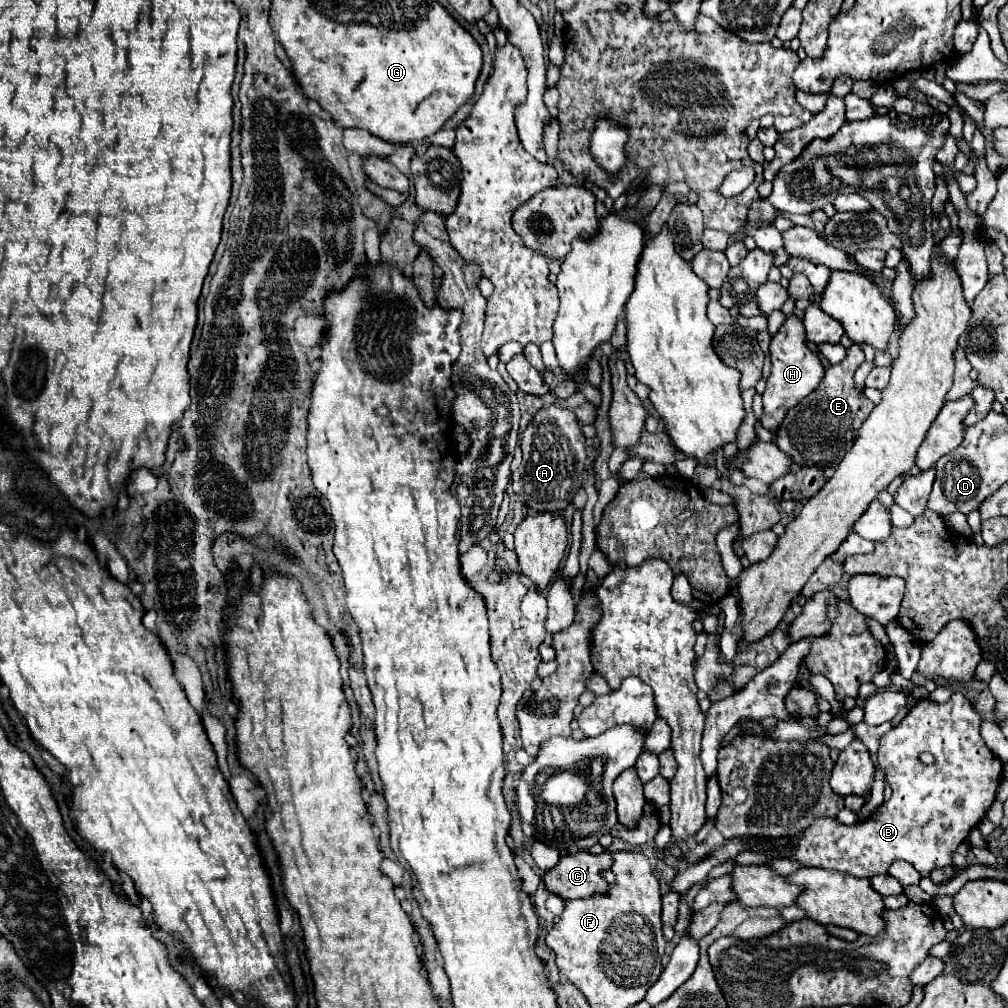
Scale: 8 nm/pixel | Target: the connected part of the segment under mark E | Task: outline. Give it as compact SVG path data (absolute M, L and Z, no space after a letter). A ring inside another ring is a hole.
M851 345L841 363L825 369L819 387L801 399L787 411L783 423L777 429L777 447L801 465L801 467L835 467L845 453L853 447L861 423L869 417L873 403L861 395L853 385L853 373L865 361L865 353L859 345Z

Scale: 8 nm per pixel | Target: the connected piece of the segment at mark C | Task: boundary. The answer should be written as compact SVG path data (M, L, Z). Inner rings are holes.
M569 853L547 871L545 887L563 899L583 899L595 893L605 893L609 885L601 879L599 873L603 869L611 869L611 863L611 853Z

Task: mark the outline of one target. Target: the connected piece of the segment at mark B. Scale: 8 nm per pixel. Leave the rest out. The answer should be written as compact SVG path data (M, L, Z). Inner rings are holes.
M953 693L947 703L935 703L935 701L931 701L931 699L921 699L921 701L917 701L917 703L909 709L907 717L905 717L899 725L895 725L891 731L887 731L887 733L881 737L881 747L879 747L879 753L877 753L877 761L879 761L879 767L885 771L885 781L887 781L889 787L893 789L893 797L891 797L889 801L885 801L865 823L857 823L857 825L845 827L845 825L839 825L835 819L819 819L819 821L815 821L815 823L813 823L809 829L805 829L801 835L793 837L793 843L791 843L791 847L785 851L785 855L787 855L789 859L801 861L805 867L837 869L837 871L843 871L843 873L851 873L851 875L855 875L855 877L873 877L873 875L877 875L877 873L887 873L889 865L891 865L893 861L897 861L897 859L909 861L923 877L929 877L929 873L931 873L935 867L947 867L947 865L951 865L951 855L953 855L953 851L967 839L969 831L971 831L977 823L981 823L981 819L983 819L985 813L989 811L991 803L995 801L995 793L997 793L997 789L999 789L1001 775L1003 775L1003 763L1001 763L999 757L995 757L995 753L985 745L985 741L983 741L983 737L981 737L981 733L979 733L981 721L983 721L981 715L973 709L971 701L969 701L963 693ZM921 753L931 753L931 755L935 757L935 763L933 763L933 765L923 765L923 763L919 761L919 755L921 755Z

